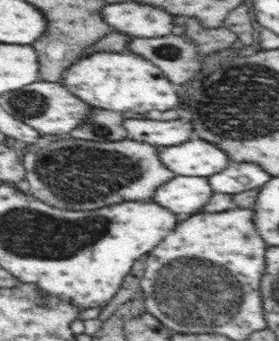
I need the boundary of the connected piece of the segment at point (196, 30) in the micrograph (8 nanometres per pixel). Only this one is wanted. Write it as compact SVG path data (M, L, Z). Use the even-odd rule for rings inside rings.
M189 18L189 22L185 24L187 31L185 35L191 37L197 45L197 51L201 51L207 55L218 50L225 50L237 42L237 35L232 30L225 27L205 28L202 26L203 22Z

